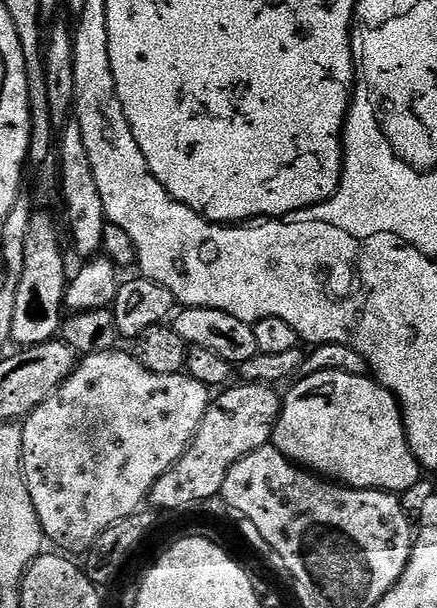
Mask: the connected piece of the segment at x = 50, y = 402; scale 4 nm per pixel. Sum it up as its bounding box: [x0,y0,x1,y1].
[20,350,211,553]

